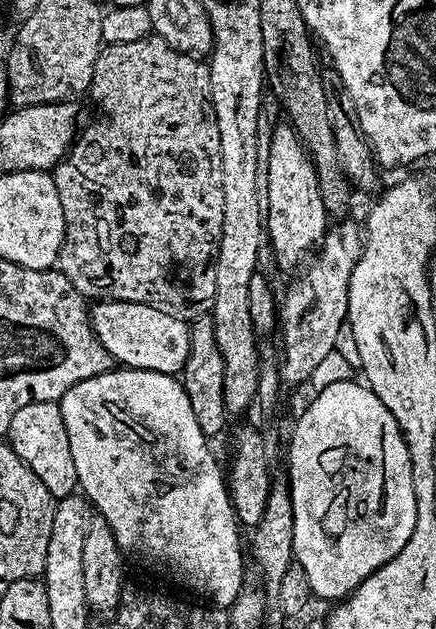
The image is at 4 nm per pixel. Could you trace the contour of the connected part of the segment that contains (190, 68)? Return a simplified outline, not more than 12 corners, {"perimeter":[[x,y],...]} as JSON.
{"perimeter":[[102,47],[51,175],[94,301],[210,311],[209,65]]}

